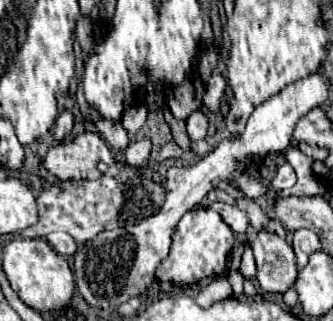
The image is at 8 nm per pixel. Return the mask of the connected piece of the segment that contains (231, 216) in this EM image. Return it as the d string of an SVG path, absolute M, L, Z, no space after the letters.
M211 203L209 207L211 207L211 209L215 209L215 211L223 217L223 221L231 227L231 231L235 231L235 233L245 233L245 229L247 229L249 221L247 221L245 211L241 211L237 205L227 205L227 203Z

